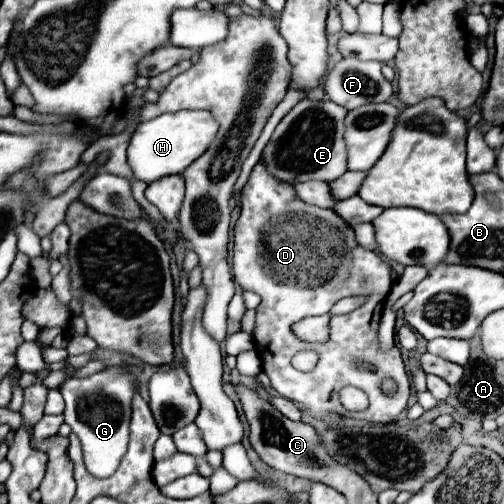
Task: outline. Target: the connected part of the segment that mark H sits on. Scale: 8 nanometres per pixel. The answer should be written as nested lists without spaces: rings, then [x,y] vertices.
[[[208,110],[166,112],[142,122],[128,146],[128,164],[134,172],[134,178],[150,184],[164,176],[182,174],[188,164],[192,164],[196,158],[200,158],[200,154],[208,150],[208,144],[212,144],[218,128],[220,126]]]

